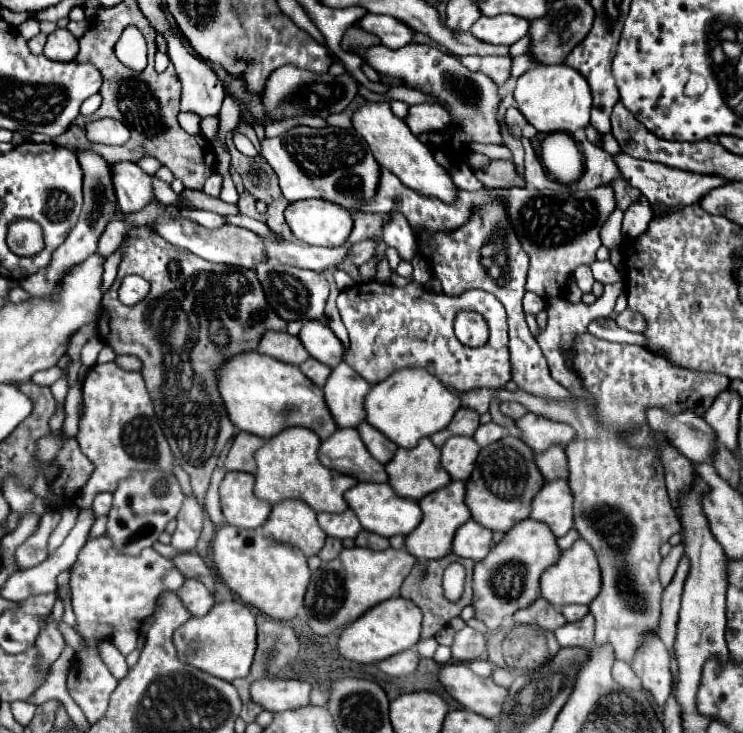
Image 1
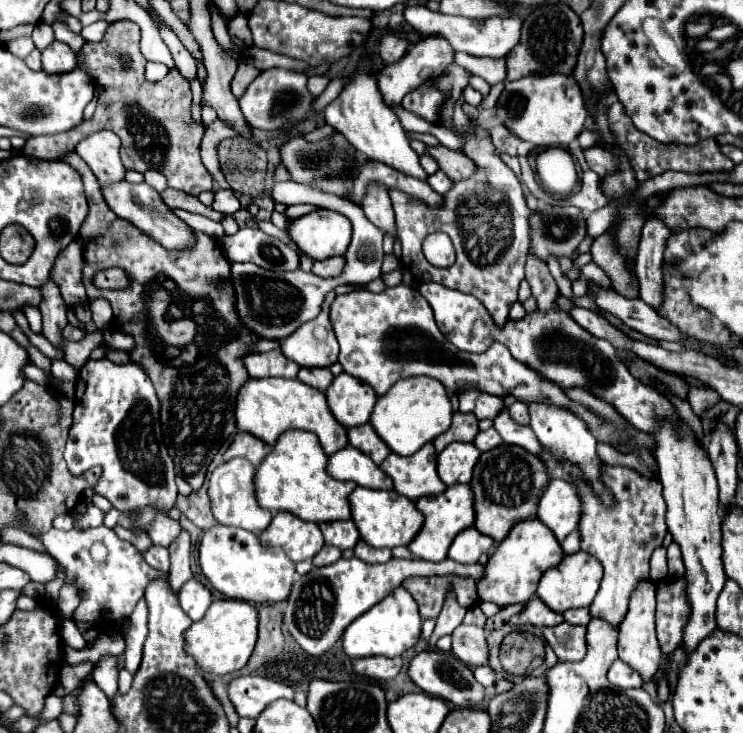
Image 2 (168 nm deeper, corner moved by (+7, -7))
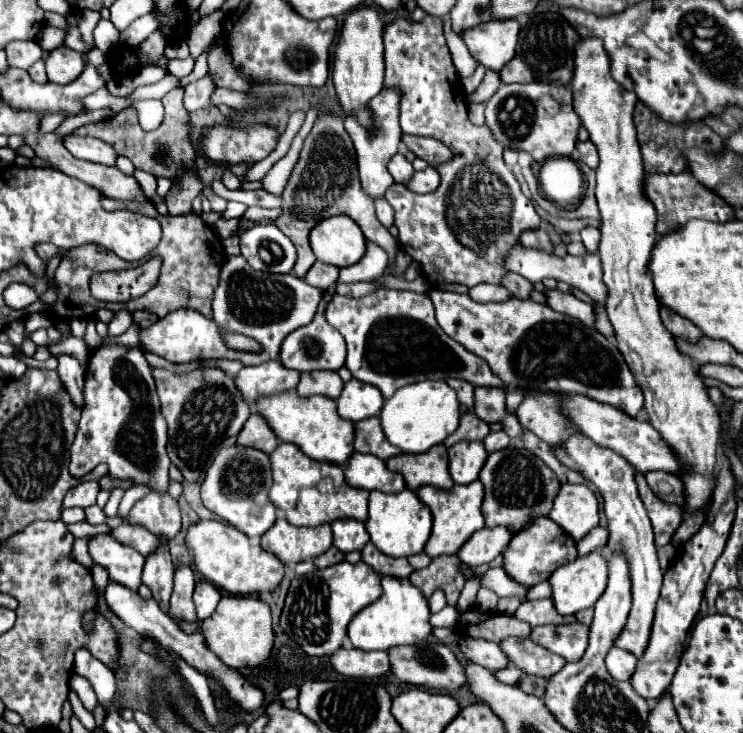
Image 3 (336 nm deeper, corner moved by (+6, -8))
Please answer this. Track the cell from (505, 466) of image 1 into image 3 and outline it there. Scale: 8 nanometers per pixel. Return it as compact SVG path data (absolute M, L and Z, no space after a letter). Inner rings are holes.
M518 446L492 452L480 472L480 482L486 488L484 508L482 508L486 526L488 528L506 526L512 528L512 532L520 532L534 518L548 516L552 510L552 502L560 490L556 474L538 456Z

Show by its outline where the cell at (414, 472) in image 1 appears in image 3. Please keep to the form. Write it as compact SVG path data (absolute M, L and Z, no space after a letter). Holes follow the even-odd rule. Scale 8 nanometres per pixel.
M432 446L422 454L398 454L386 460L388 470L400 472L410 490L420 488L420 484L432 484L434 488L452 488L454 482L448 472L446 446Z

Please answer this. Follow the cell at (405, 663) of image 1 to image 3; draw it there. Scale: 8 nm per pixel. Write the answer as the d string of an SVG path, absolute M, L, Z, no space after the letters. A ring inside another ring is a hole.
M340 648L330 656L330 664L336 672L350 678L376 678L388 672L386 652L364 652L358 648Z

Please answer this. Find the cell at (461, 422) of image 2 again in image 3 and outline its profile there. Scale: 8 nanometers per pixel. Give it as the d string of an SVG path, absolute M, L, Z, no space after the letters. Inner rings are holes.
M466 412L460 418L458 430L452 436L448 436L444 446L450 448L452 444L462 442L462 440L484 440L488 434L490 434L490 426L484 420L480 420L474 412Z

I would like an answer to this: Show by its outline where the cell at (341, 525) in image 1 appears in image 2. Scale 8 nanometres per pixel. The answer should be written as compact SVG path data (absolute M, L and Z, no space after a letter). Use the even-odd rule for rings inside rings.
M331 521L331 523L319 523L319 529L325 537L327 545L339 547L339 549L353 549L359 541L359 531L353 521Z

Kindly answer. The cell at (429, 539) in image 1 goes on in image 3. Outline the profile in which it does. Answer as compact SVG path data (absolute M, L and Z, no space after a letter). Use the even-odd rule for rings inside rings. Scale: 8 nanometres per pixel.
M480 480L470 482L470 484L454 484L450 490L440 490L440 488L432 488L432 486L420 486L416 490L418 498L428 504L428 508L432 510L434 516L434 526L432 526L432 534L430 540L424 546L424 552L430 558L442 556L442 554L456 554L460 550L460 546L480 528L484 528L484 516L482 516L482 500L484 500L484 486Z

